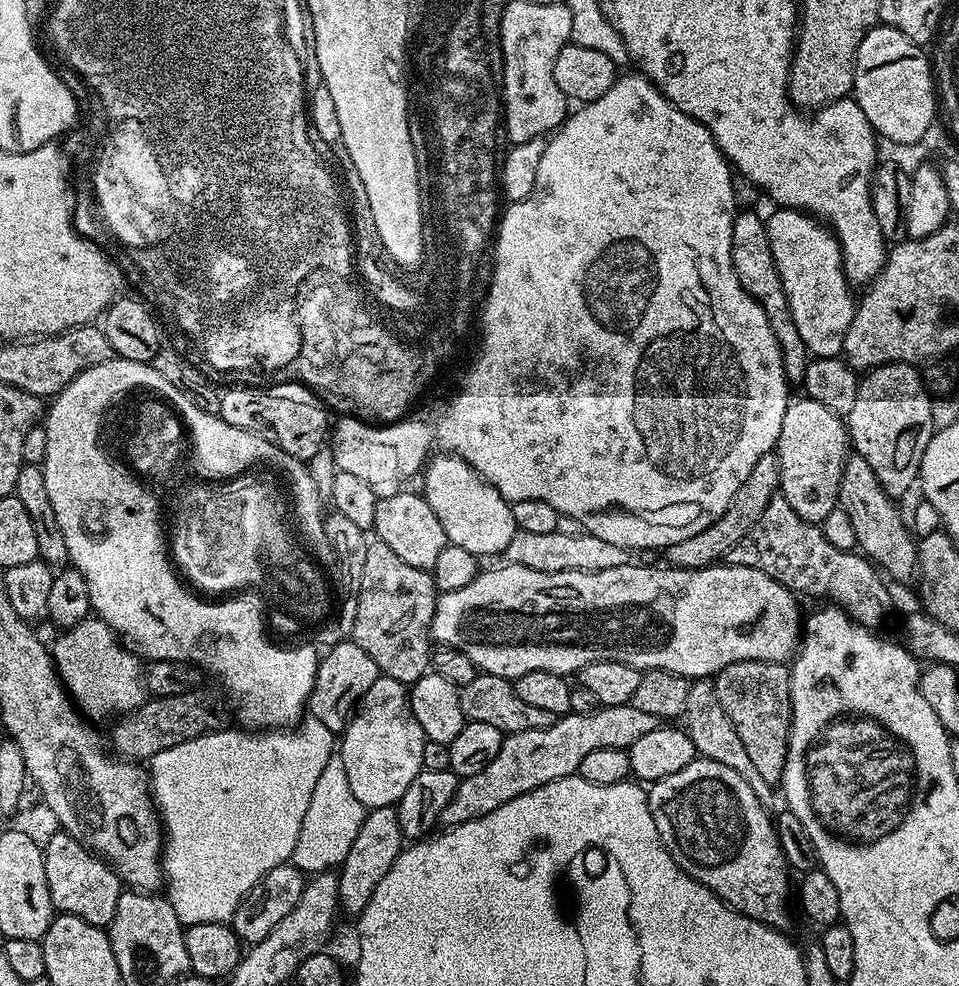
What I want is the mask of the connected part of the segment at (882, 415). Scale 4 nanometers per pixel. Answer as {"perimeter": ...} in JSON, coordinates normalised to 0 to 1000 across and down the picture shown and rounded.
{"perimeter":[[[942,367],[932,369],[921,369],[914,373],[900,378],[897,390],[895,391],[895,404],[891,404],[891,416],[882,423],[884,445],[892,461],[907,472],[911,477],[912,484],[920,491],[920,497],[931,505],[940,505],[946,501],[956,490],[959,482],[959,470],[961,460],[970,448],[974,431],[972,431],[972,406],[965,386],[954,372]]]}

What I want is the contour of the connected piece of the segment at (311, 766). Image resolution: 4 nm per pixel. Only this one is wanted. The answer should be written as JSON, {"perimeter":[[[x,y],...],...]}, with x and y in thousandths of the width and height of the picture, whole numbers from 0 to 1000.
{"perimeter":[[[324,724],[318,725],[308,736],[291,740],[228,740],[216,742],[200,752],[191,753],[180,760],[169,761],[156,771],[156,802],[165,827],[169,833],[169,843],[173,849],[169,861],[169,875],[171,877],[171,891],[173,894],[173,912],[181,919],[181,927],[186,927],[189,938],[210,937],[211,935],[227,935],[228,937],[241,934],[242,928],[257,911],[257,907],[271,894],[286,878],[299,876],[307,866],[308,855],[311,854],[312,843],[315,842],[315,832],[322,820],[323,809],[326,808],[327,797],[332,787],[343,773],[348,760],[351,758],[351,747],[332,728]]]}

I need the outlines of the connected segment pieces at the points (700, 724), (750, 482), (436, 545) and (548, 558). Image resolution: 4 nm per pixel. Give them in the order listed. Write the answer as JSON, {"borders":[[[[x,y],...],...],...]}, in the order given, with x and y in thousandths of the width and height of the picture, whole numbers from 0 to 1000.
{"borders":[[[[726,688],[721,691],[722,699],[719,705],[715,707],[715,720],[713,721],[713,739],[724,757],[727,764],[733,769],[747,773],[752,773],[761,781],[766,781],[774,786],[774,791],[778,792],[786,805],[798,818],[804,818],[807,809],[807,799],[799,793],[795,785],[786,778],[786,773],[779,767],[778,761],[774,758],[774,751],[770,748],[769,741],[764,734],[756,726],[756,721],[751,717],[749,704],[745,701],[745,694],[738,688]]],[[[808,457],[795,460],[782,477],[782,485],[774,493],[770,493],[770,501],[761,509],[761,513],[753,521],[753,525],[746,527],[732,542],[724,542],[724,546],[715,546],[715,550],[703,550],[699,555],[691,557],[696,571],[703,576],[741,576],[742,573],[752,571],[759,560],[778,546],[778,542],[795,525],[795,517],[803,513],[803,505],[810,503],[813,497],[813,474]]],[[[420,497],[410,504],[393,506],[390,517],[390,544],[391,547],[403,550],[423,574],[432,574],[449,578],[453,570],[457,570],[457,562],[468,552],[465,539],[461,535],[461,530],[453,521],[448,510],[437,498],[428,499]]],[[[539,538],[532,552],[528,554],[523,561],[525,567],[529,571],[548,574],[553,578],[561,578],[562,580],[623,580],[624,578],[640,578],[644,574],[656,571],[657,560],[654,556],[640,554],[640,550],[631,550],[631,548],[623,544],[612,542],[600,544],[596,540],[588,539],[581,538],[574,542],[548,542]]]]}

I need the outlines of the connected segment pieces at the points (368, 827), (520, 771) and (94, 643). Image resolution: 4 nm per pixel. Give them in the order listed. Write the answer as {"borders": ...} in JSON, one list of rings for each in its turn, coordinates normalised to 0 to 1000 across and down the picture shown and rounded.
{"borders":[[[[412,818],[389,819],[377,834],[377,840],[370,851],[359,875],[352,880],[353,924],[367,931],[374,931],[382,923],[386,911],[390,911],[390,903],[394,903],[394,895],[403,890],[407,878],[417,869],[423,859],[423,849],[417,841]]],[[[659,714],[649,716],[629,716],[615,724],[596,722],[581,728],[577,734],[565,740],[544,740],[527,745],[523,757],[498,785],[490,785],[481,790],[473,801],[473,809],[461,822],[458,835],[463,838],[481,836],[503,830],[511,826],[511,822],[519,822],[519,817],[528,817],[536,809],[544,805],[553,805],[553,801],[561,801],[561,797],[569,797],[569,793],[578,793],[582,789],[602,786],[607,777],[607,769],[619,761],[633,759],[655,760],[669,744],[678,744],[678,740],[686,737],[686,728],[682,724],[674,724]]],[[[89,627],[75,637],[66,638],[62,644],[52,653],[58,684],[78,717],[93,731],[101,732],[117,725],[120,727],[151,712],[147,666],[126,652],[109,629]]]]}

